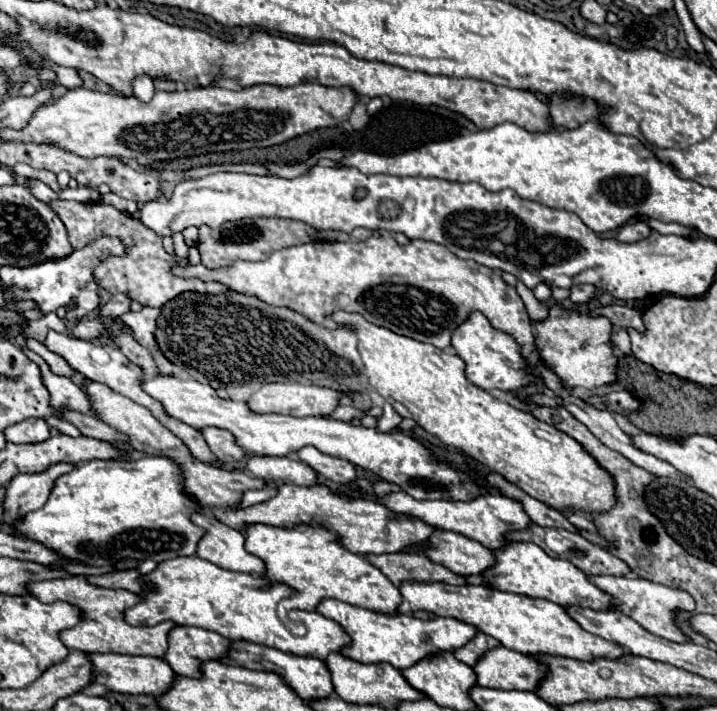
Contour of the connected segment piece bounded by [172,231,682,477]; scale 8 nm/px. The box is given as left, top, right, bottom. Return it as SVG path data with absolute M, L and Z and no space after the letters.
M374 231L368 241L324 241L324 243L304 243L274 251L268 259L258 263L234 261L224 269L208 269L206 265L186 263L174 265L172 273L184 279L216 281L226 285L232 291L254 295L264 303L288 307L310 321L324 327L338 327L328 315L342 309L348 313L360 313L370 323L386 327L398 335L412 337L422 343L432 343L440 349L450 345L452 331L466 321L472 311L480 311L486 319L500 331L512 335L520 343L520 353L528 361L528 371L542 381L556 397L562 399L562 405L584 423L604 445L622 453L634 465L650 471L656 477L682 477L672 465L660 461L640 449L636 449L630 437L616 425L614 415L600 405L590 405L582 397L574 395L574 389L568 389L554 369L548 369L540 361L540 351L536 349L532 321L526 313L526 307L514 287L506 285L500 271L488 269L472 259L458 259L444 245L412 239L408 245L398 245L394 233Z

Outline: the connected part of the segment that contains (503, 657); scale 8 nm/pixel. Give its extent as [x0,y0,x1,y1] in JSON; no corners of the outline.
[472,647,546,691]

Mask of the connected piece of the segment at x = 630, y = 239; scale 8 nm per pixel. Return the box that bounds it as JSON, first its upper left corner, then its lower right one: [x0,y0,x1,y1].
[618,221,650,243]

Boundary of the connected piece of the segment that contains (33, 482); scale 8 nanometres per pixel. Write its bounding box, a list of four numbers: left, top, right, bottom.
[4,463,76,519]

